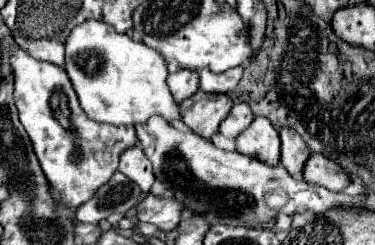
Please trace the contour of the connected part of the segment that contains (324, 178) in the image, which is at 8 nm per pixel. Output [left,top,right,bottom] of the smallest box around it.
[303,155,351,193]

